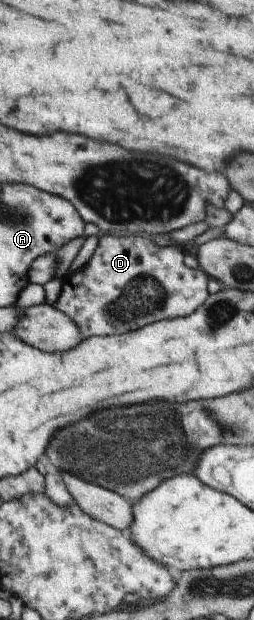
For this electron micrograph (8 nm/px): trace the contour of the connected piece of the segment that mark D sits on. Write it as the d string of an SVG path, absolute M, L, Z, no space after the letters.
M98 234L97 245L88 262L61 278L60 292L52 305L76 324L78 332L84 332L84 338L124 334L158 320L188 316L206 300L209 277L199 267L186 267L183 254L178 246L156 245L151 236Z

